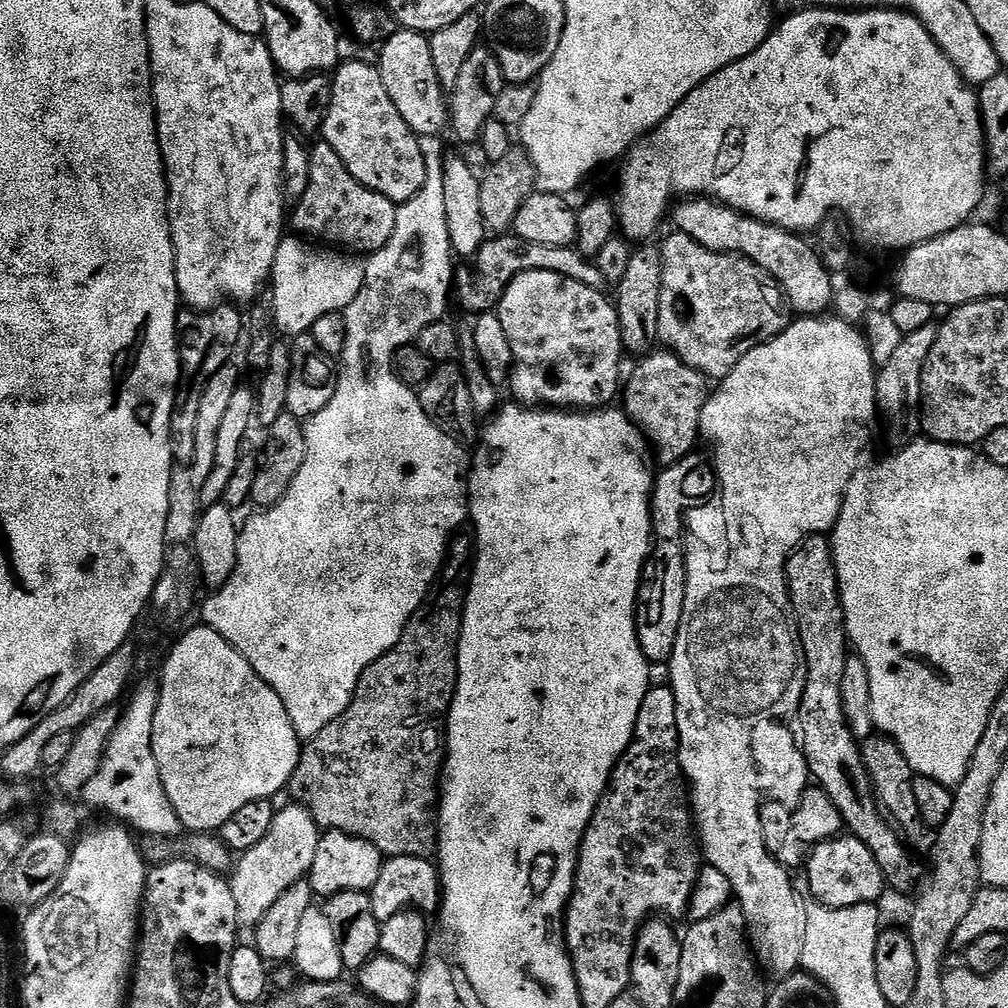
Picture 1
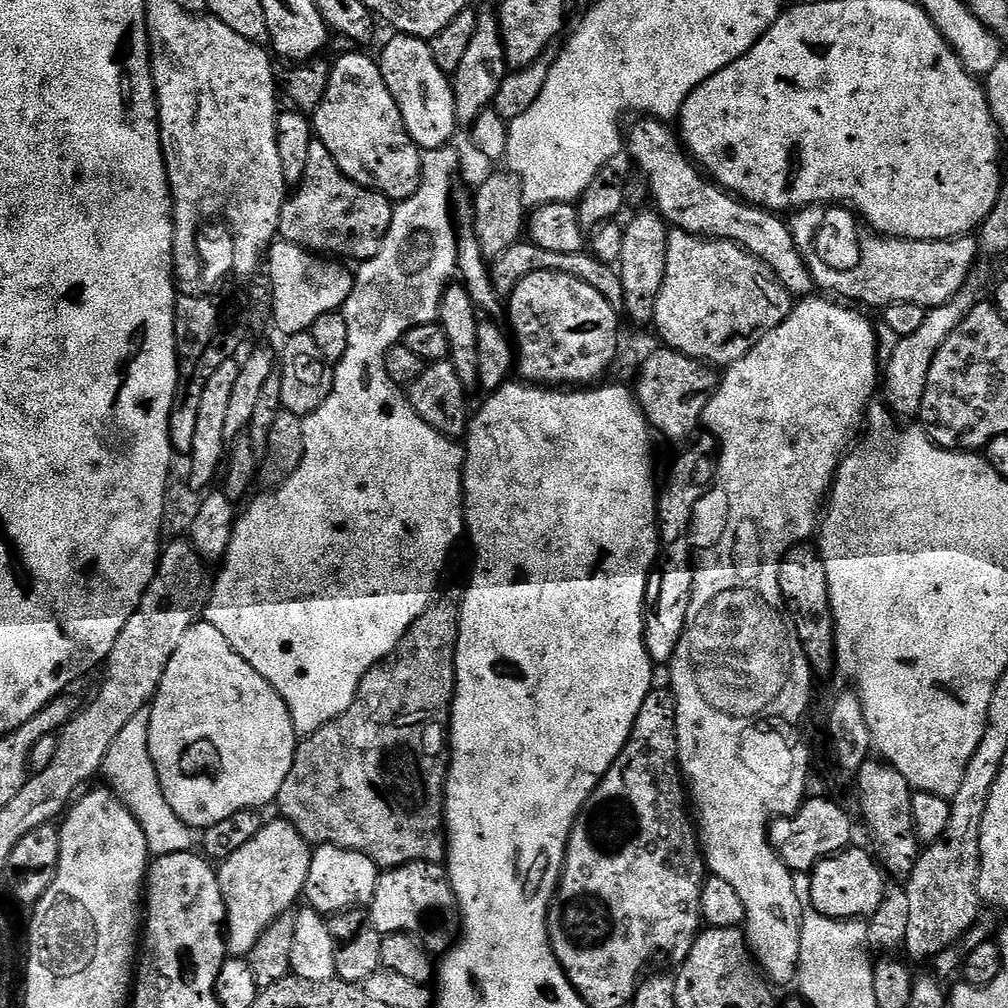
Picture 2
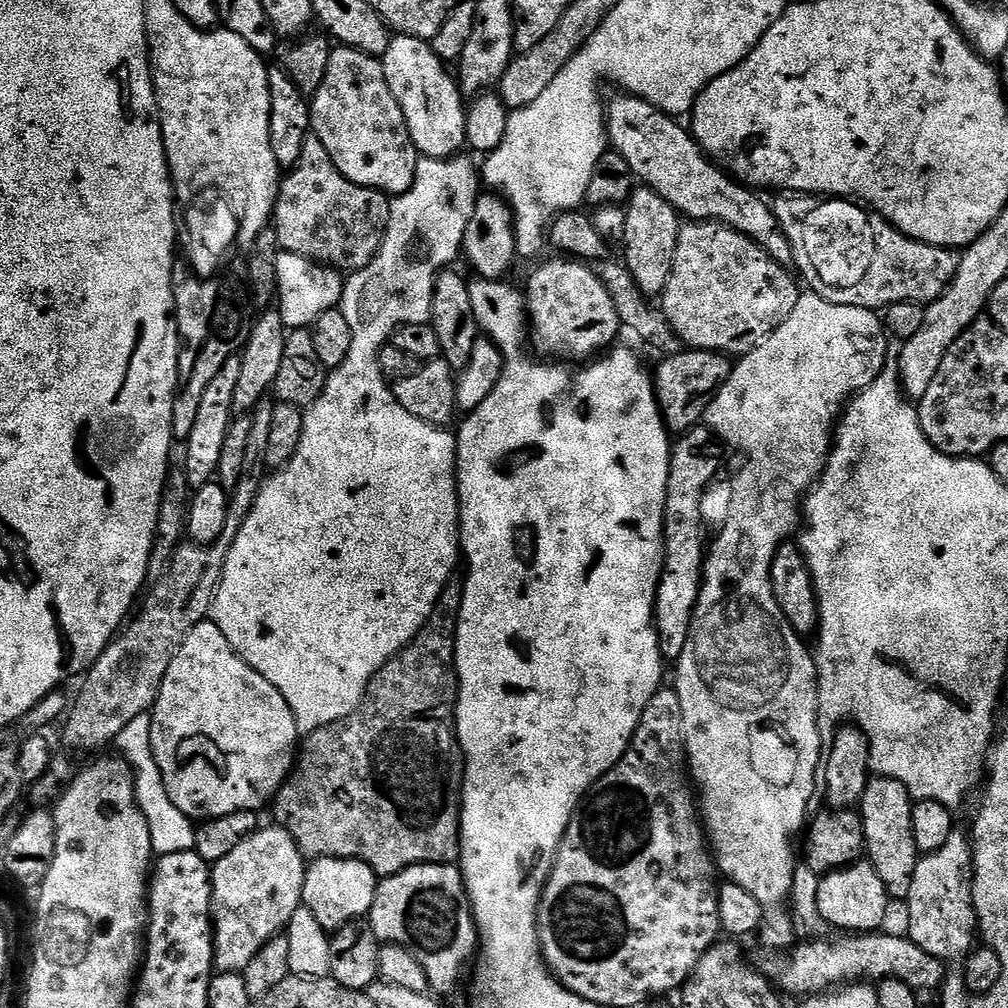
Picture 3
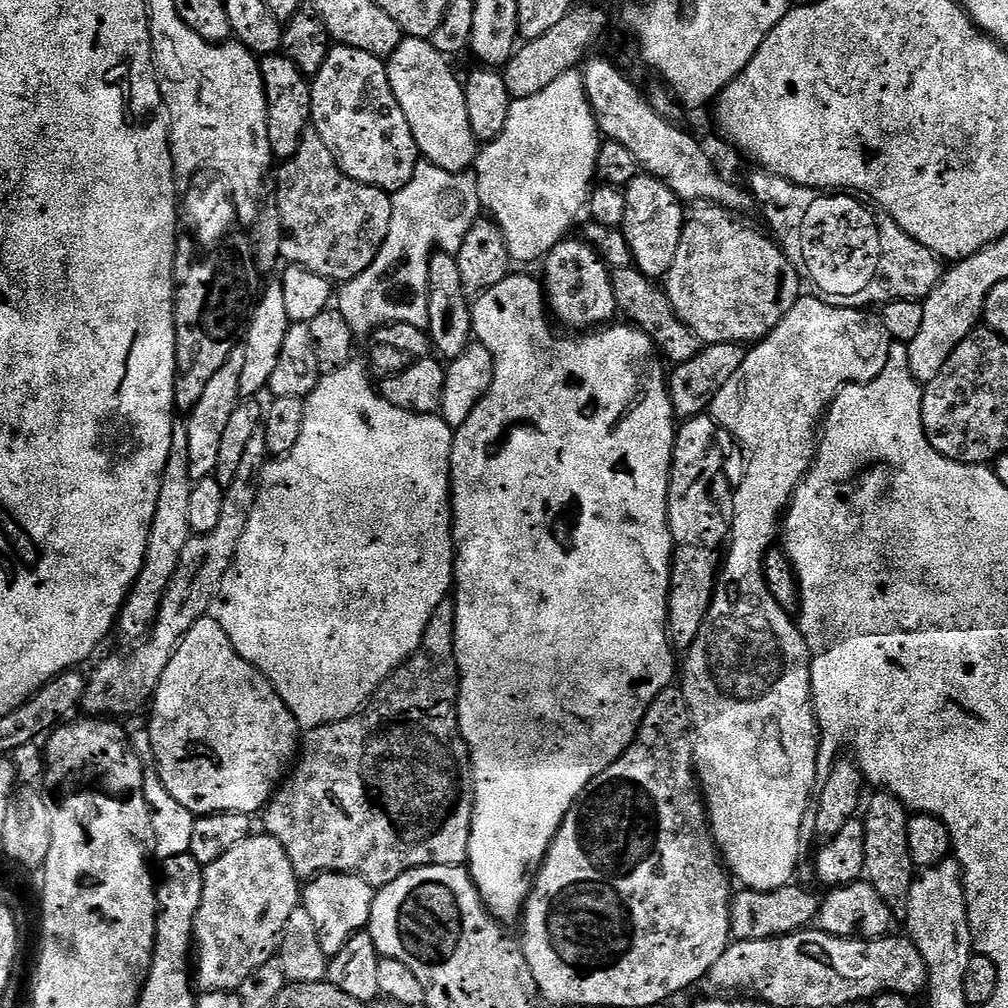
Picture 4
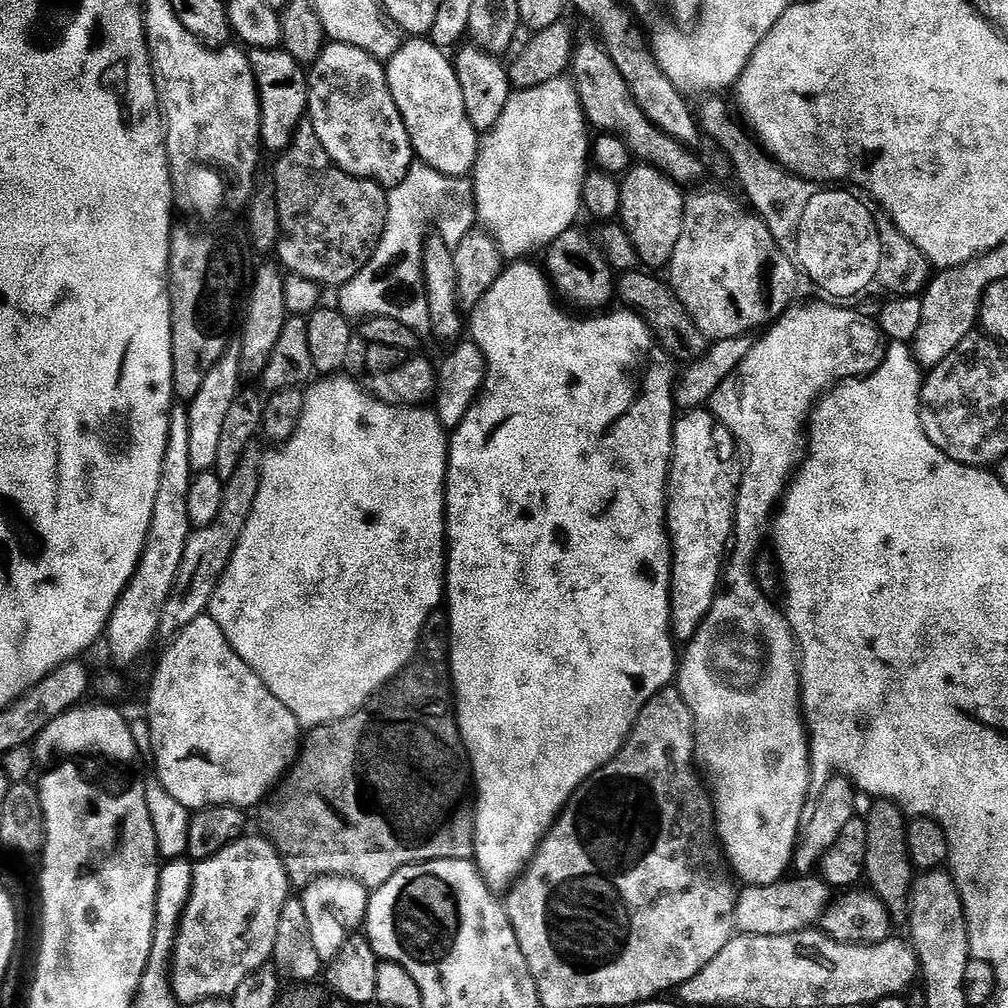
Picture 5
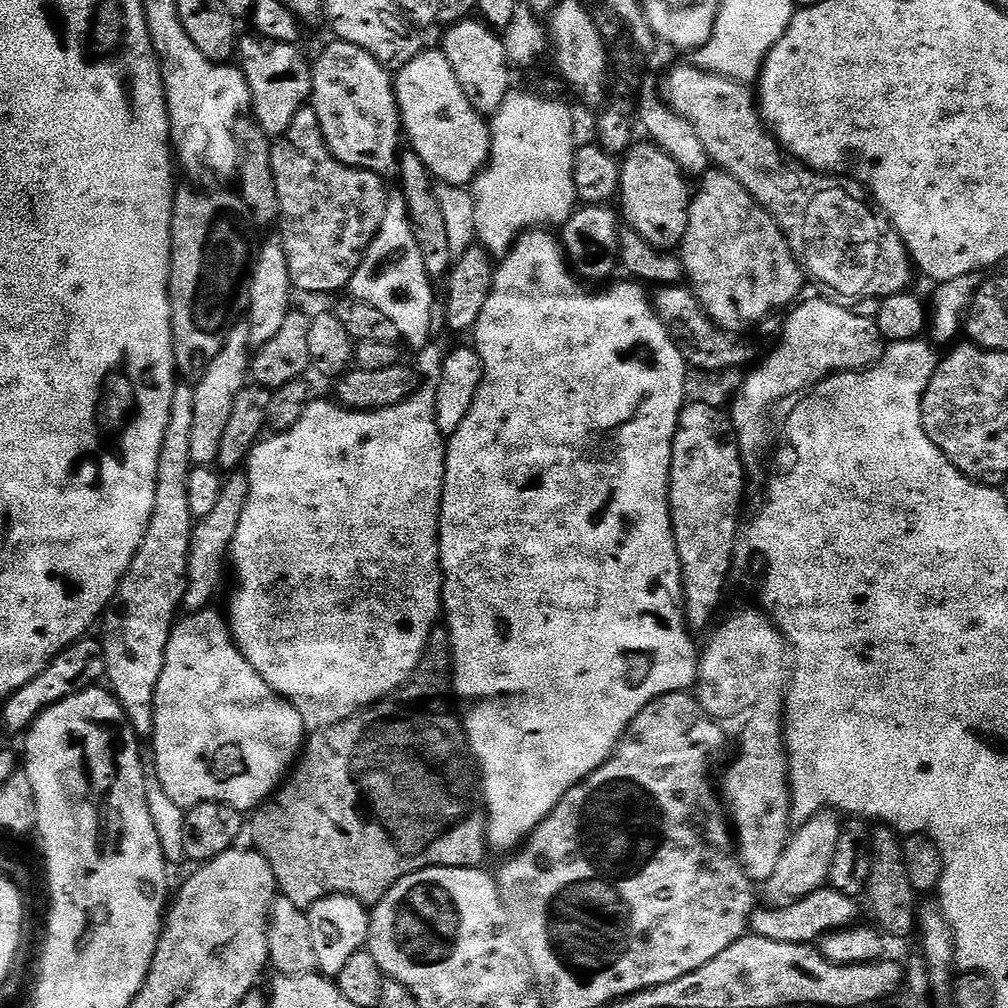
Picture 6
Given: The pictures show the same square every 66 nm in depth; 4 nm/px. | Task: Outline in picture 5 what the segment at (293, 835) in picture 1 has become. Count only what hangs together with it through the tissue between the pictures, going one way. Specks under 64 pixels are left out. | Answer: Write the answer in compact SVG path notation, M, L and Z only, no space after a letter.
M245 835L235 840L226 850L205 860L195 861L192 869L194 882L184 917L176 930L176 946L172 949L170 981L172 993L181 1005L195 1006L204 1000L231 998L258 969L272 960L274 942L278 938L278 922L290 899L290 881L275 847L263 835Z

